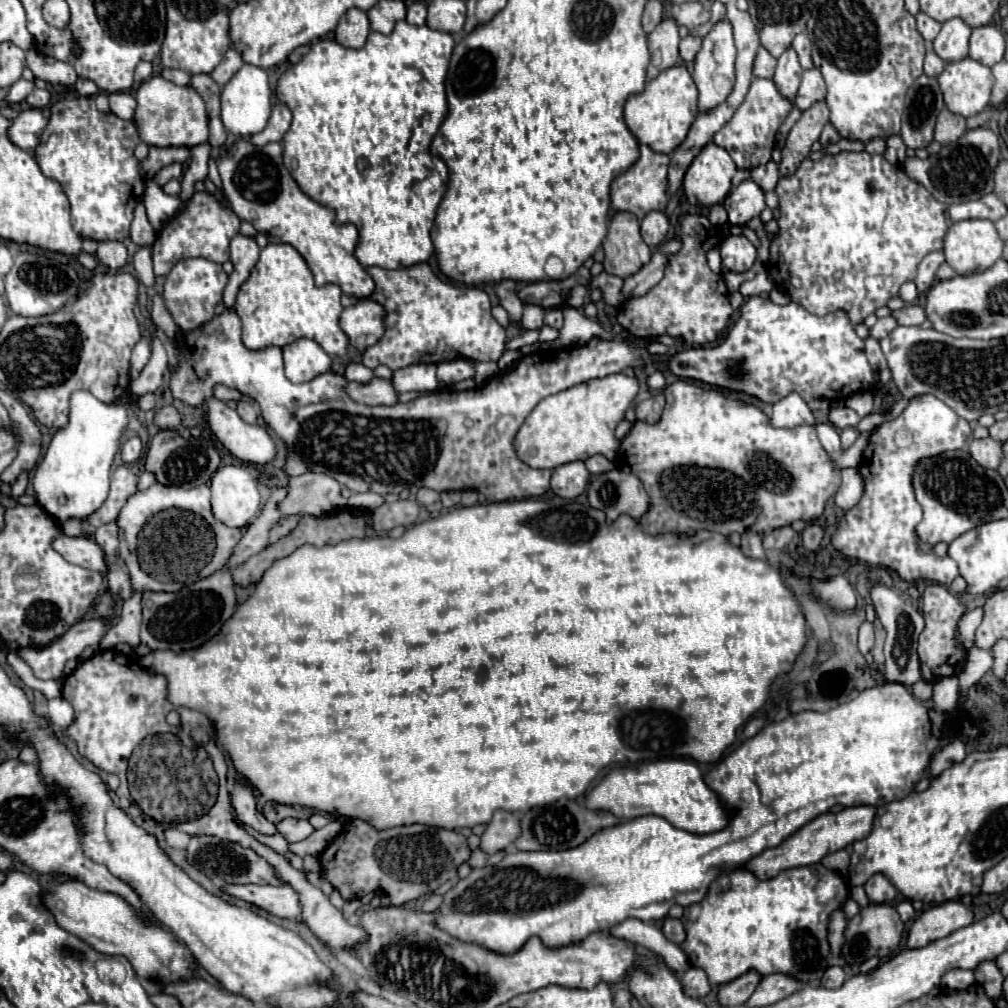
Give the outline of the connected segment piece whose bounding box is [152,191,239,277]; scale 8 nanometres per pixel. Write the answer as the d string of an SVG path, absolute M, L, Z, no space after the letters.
M195 193L191 201L187 201L187 207L177 213L177 217L171 219L171 223L163 225L163 229L157 233L157 239L152 246L152 262L154 274L163 277L171 271L171 267L179 259L189 257L203 257L213 263L223 265L229 261L229 241L233 235L239 233L239 217L223 207L219 203L219 193Z

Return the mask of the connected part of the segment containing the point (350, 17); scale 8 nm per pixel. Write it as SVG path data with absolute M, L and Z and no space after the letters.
M349 9L349 13L341 17L335 29L335 41L341 43L343 47L361 49L365 45L369 31L371 31L371 25L369 25L367 13L361 9Z

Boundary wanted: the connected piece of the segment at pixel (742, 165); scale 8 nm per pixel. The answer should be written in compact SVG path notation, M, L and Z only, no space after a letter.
M753 79L745 101L735 111L731 121L721 131L715 133L713 141L723 149L727 149L727 153L731 155L731 159L739 169L753 169L757 165L765 165L771 159L775 133L791 109L793 109L793 103L779 93L773 79Z

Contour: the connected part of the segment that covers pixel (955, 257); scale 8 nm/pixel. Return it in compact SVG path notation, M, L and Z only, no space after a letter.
M967 219L949 225L943 251L947 263L959 275L969 275L989 269L1001 257L1003 241L991 221Z

